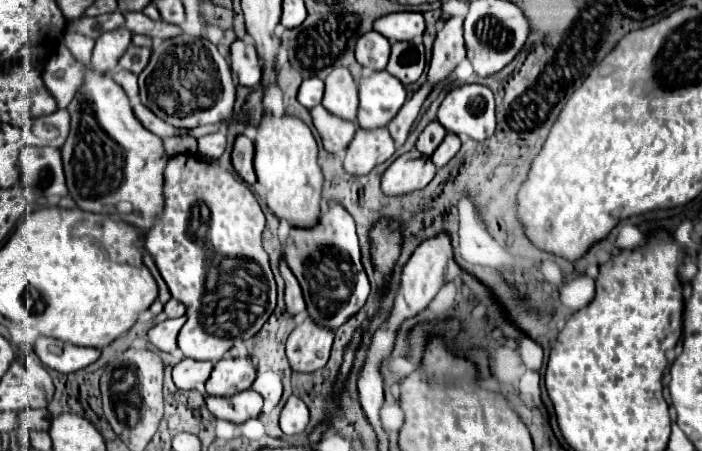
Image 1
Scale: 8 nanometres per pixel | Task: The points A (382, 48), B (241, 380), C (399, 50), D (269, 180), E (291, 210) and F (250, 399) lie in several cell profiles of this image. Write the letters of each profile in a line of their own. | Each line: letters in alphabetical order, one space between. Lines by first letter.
A
B
C
D E
F

